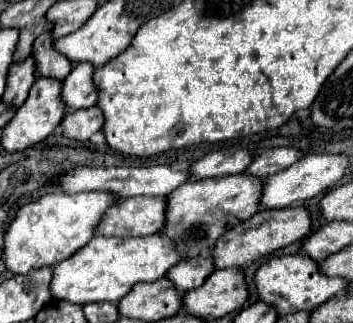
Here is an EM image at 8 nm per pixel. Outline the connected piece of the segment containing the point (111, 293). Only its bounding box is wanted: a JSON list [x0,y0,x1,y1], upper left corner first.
[51,233,181,303]

